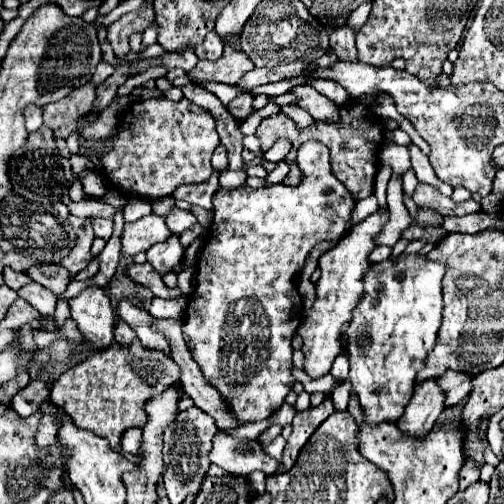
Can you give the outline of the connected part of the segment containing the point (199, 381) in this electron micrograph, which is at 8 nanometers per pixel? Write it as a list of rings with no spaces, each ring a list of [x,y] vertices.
[[[156,320],[156,328],[158,328],[158,330],[164,330],[168,342],[170,342],[170,346],[172,346],[172,358],[174,358],[174,362],[176,362],[176,364],[180,366],[180,370],[182,370],[182,378],[180,378],[182,388],[184,388],[184,392],[194,400],[194,404],[196,404],[198,408],[206,410],[206,412],[216,420],[216,426],[218,426],[218,428],[222,428],[222,430],[236,430],[236,428],[240,428],[242,424],[240,424],[238,416],[234,414],[234,410],[228,406],[226,398],[208,382],[208,378],[202,374],[200,366],[192,360],[192,354],[190,354],[186,342],[182,340],[182,320]]]

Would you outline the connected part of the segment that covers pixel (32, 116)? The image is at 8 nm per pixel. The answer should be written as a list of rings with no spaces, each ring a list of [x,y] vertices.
[[[36,104],[26,106],[26,130],[36,132],[42,126],[42,108]]]

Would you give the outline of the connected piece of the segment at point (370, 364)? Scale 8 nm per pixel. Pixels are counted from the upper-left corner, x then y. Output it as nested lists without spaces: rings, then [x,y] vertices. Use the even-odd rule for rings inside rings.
[[[420,254],[414,256],[390,256],[384,262],[376,262],[364,278],[364,298],[356,308],[352,324],[348,324],[350,336],[350,382],[358,394],[360,406],[372,424],[398,422],[410,402],[416,386],[416,374],[424,368],[428,352],[436,346],[438,328],[442,322],[442,276],[444,266],[426,260]]]

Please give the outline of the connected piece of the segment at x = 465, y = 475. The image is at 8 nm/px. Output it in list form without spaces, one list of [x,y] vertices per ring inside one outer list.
[[[472,456],[466,458],[466,464],[464,464],[462,472],[460,472],[460,490],[464,490],[466,486],[470,486],[472,482],[476,482],[476,480],[480,478],[478,474],[480,474],[480,470],[478,470],[474,458],[472,458]]]

